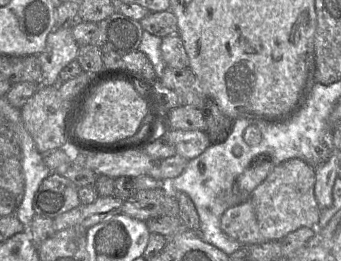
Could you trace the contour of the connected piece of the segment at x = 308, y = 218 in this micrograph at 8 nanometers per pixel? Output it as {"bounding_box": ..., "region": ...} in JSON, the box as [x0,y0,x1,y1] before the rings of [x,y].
{"bounding_box":[249,158,320,241],"region":[[[299,158],[276,164],[273,170],[249,196],[259,230],[268,241],[280,241],[287,234],[301,227],[316,228],[320,207],[315,197],[315,169]]]}

